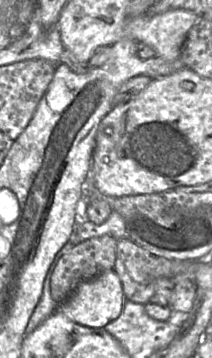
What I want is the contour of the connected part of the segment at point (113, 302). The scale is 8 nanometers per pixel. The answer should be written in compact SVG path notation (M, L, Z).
M111 269L81 283L59 309L80 325L104 328L119 317L125 301L121 280Z

